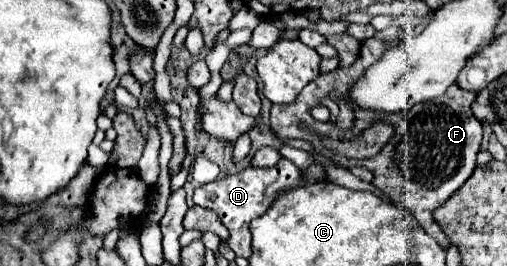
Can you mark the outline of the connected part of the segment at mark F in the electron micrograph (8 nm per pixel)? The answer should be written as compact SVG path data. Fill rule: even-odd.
M452 84L444 96L416 104L408 112L392 114L388 124L394 126L394 136L374 158L348 158L348 166L364 166L374 172L372 184L414 214L422 228L444 248L448 248L448 236L442 234L440 226L432 220L432 210L446 202L476 168L476 154L482 142L482 124L472 114L470 106L474 100L474 92Z

